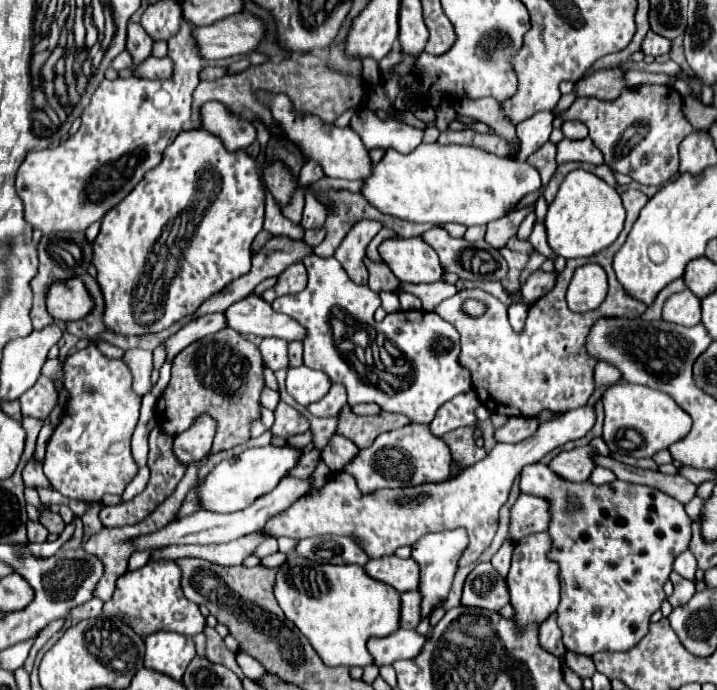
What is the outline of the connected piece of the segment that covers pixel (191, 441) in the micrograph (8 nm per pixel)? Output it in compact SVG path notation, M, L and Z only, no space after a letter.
M200 415L194 425L190 425L186 431L174 437L176 457L186 465L202 459L212 447L214 433L216 433L216 421L210 415L208 417Z

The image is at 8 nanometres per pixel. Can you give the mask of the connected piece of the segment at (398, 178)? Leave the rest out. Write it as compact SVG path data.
M420 143L412 153L402 155L386 149L384 157L372 165L372 175L362 183L362 197L378 211L406 219L410 223L462 223L486 225L502 217L524 195L542 189L540 173L516 159L498 157L476 147Z

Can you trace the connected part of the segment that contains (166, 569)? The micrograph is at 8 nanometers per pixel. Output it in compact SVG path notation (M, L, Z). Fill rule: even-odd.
M148 561L138 571L126 571L116 581L116 591L110 603L104 603L104 615L124 621L140 637L156 631L176 631L194 637L204 631L206 619L198 605L188 601L180 587L180 569L174 561Z

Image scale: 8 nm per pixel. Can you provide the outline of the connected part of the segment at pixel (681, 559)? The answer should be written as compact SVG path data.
M684 551L684 553L680 553L680 555L676 555L676 559L674 559L674 571L676 573L680 573L682 577L686 577L686 579L692 579L694 581L694 573L696 573L696 557L690 553L690 551Z

